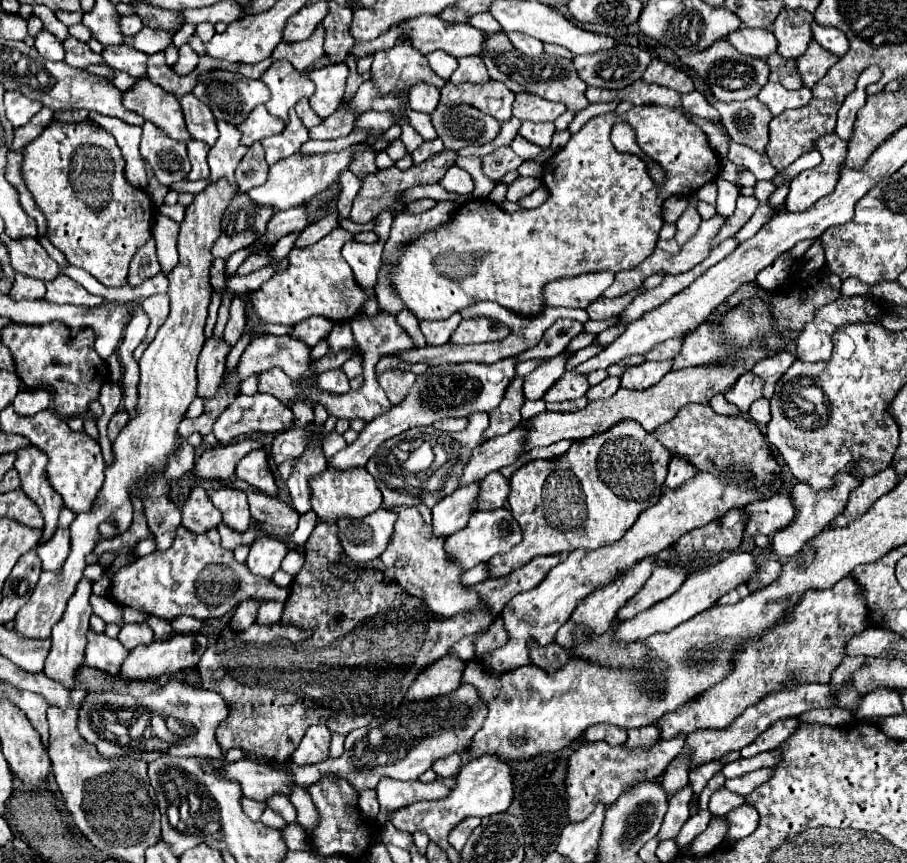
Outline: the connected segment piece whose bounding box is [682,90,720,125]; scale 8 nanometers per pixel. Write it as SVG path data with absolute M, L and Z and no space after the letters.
M696 90L688 93L688 95L682 95L682 107L691 115L704 117L704 119L720 125L718 111L710 105L704 95L700 95Z

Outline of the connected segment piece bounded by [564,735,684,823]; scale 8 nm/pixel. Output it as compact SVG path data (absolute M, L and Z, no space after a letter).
M678 735L670 741L660 739L656 745L646 747L646 749L626 749L624 745L608 745L604 741L588 743L576 749L568 757L568 769L566 769L566 813L568 821L584 821L592 813L592 809L602 803L602 805L612 805L620 793L628 791L630 785L636 785L636 781L652 781L652 777L662 777L666 771L668 763L680 753L684 747L684 735Z

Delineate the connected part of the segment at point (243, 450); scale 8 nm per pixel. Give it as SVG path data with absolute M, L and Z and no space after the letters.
M244 439L244 441L230 443L230 445L220 445L220 447L206 449L196 459L196 465L194 465L192 473L196 477L202 477L202 479L228 479L230 475L234 475L234 469L238 465L238 461L242 457L246 457L250 451L260 449L260 447L262 447L262 441Z

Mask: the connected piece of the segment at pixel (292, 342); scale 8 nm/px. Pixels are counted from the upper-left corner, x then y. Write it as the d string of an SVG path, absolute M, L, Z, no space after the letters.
M290 335L252 337L252 343L246 347L238 365L238 379L244 381L258 371L280 367L292 379L308 379L310 383L316 383L310 349L310 345Z

